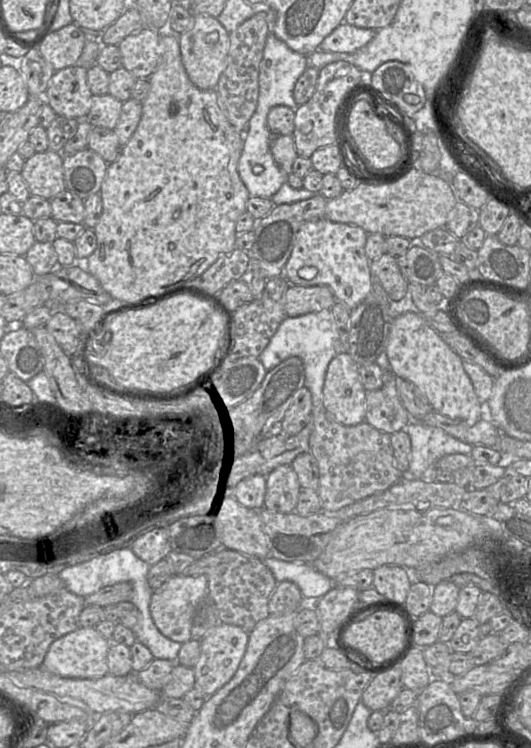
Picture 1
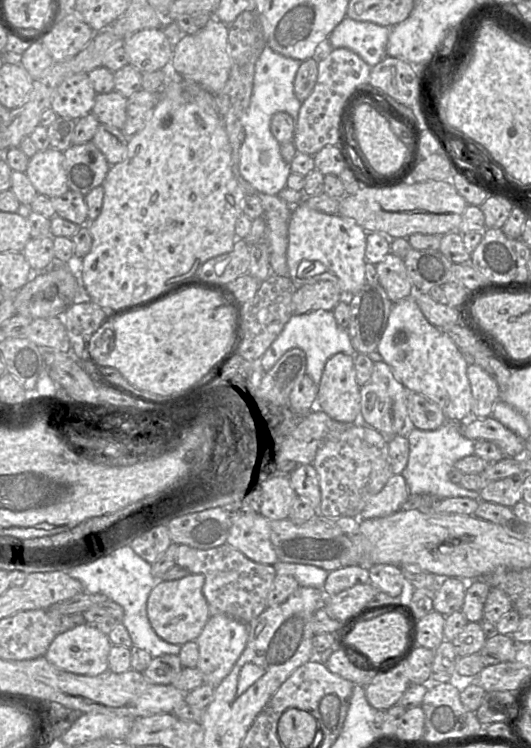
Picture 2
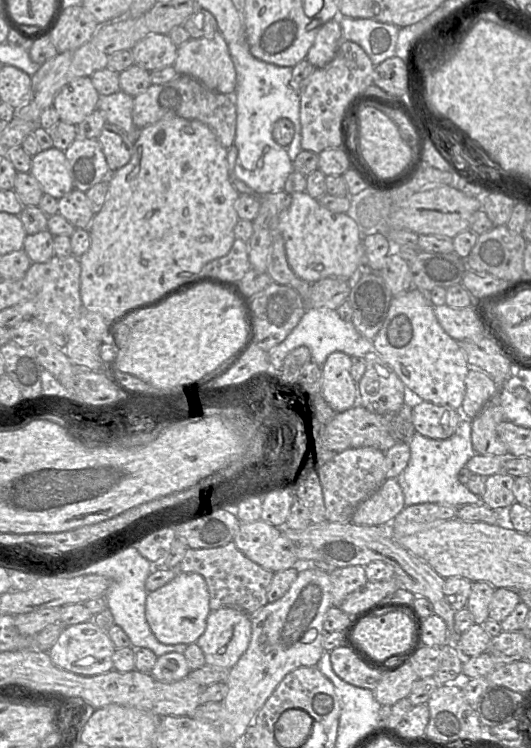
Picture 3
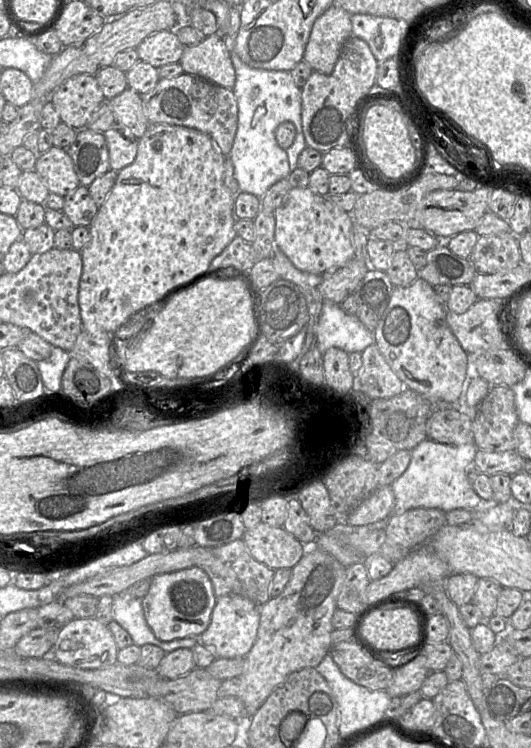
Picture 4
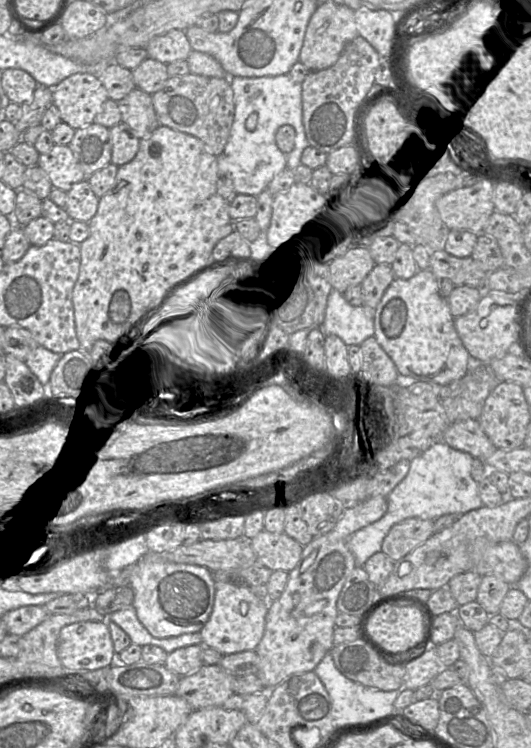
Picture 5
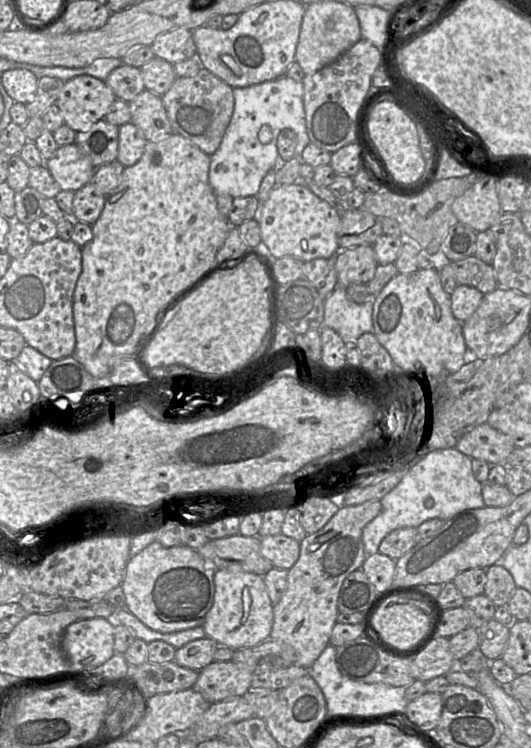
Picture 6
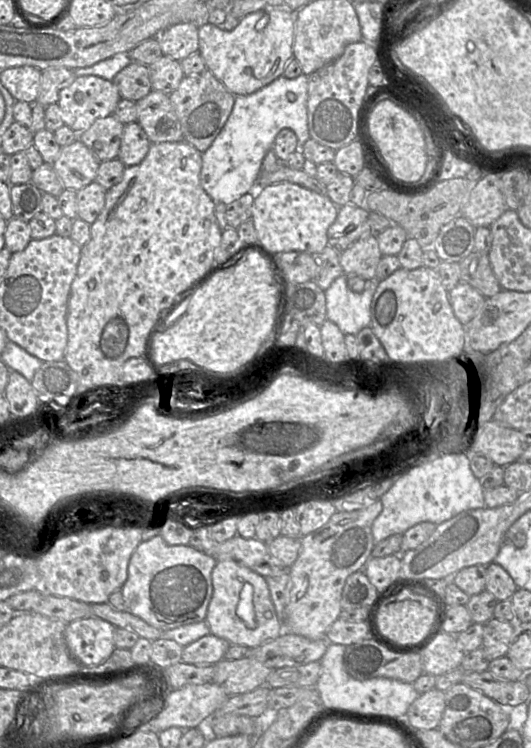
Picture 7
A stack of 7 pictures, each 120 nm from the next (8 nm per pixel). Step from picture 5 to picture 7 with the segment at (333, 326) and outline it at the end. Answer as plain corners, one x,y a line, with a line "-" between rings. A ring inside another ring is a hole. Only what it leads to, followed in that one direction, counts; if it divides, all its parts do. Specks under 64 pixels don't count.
343,273
324,294
326,319
337,325
344,335
357,335
363,328
370,327
374,283
367,283
362,292
355,293
348,288
347,275

